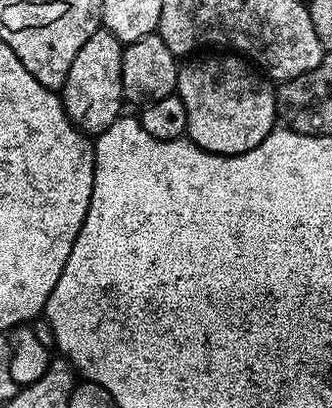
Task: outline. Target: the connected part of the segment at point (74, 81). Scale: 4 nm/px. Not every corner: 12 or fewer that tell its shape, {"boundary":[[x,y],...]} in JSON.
{"boundary":[[98,28],[59,91],[73,125],[102,134],[122,117],[121,52]]}

